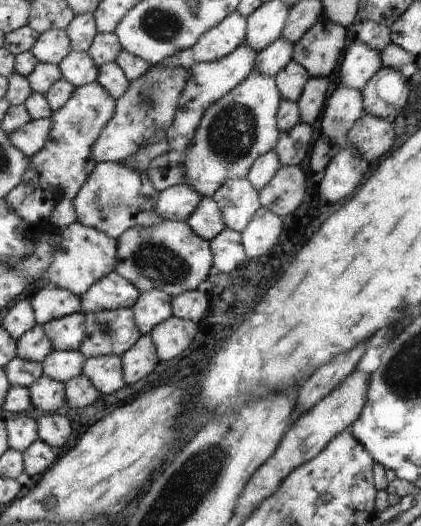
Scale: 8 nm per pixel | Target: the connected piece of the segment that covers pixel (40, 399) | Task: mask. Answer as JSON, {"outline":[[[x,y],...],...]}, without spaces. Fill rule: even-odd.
{"outline":[[[44,374],[31,388],[35,405],[48,414],[56,414],[69,405],[67,384]]]}

